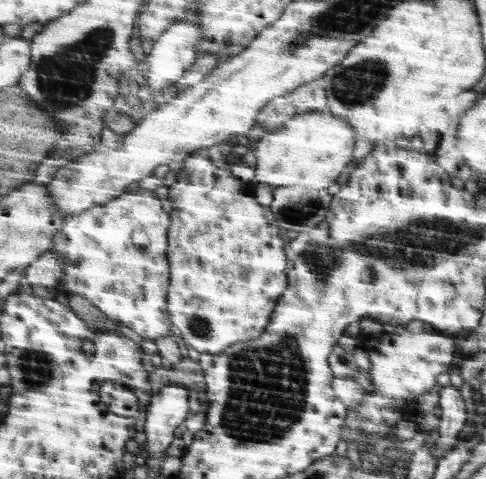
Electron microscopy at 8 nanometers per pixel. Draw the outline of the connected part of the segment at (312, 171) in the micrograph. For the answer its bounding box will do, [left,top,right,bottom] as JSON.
[255,111,356,189]

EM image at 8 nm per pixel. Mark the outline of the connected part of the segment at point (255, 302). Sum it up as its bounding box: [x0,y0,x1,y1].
[169,152,288,354]

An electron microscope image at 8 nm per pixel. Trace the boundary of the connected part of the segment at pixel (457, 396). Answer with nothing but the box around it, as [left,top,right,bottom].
[433,385,467,461]

